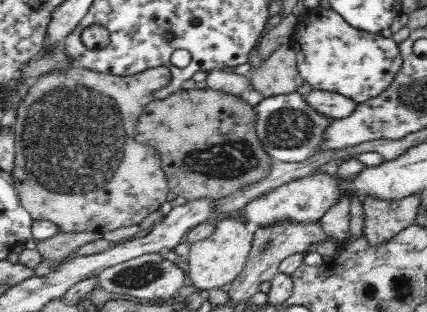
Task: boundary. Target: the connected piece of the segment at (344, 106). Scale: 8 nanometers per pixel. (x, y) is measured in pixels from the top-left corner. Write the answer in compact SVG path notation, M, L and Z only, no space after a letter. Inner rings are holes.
M312 90L309 94L304 95L304 99L317 113L332 119L347 118L357 108L357 103L353 99L324 90Z

